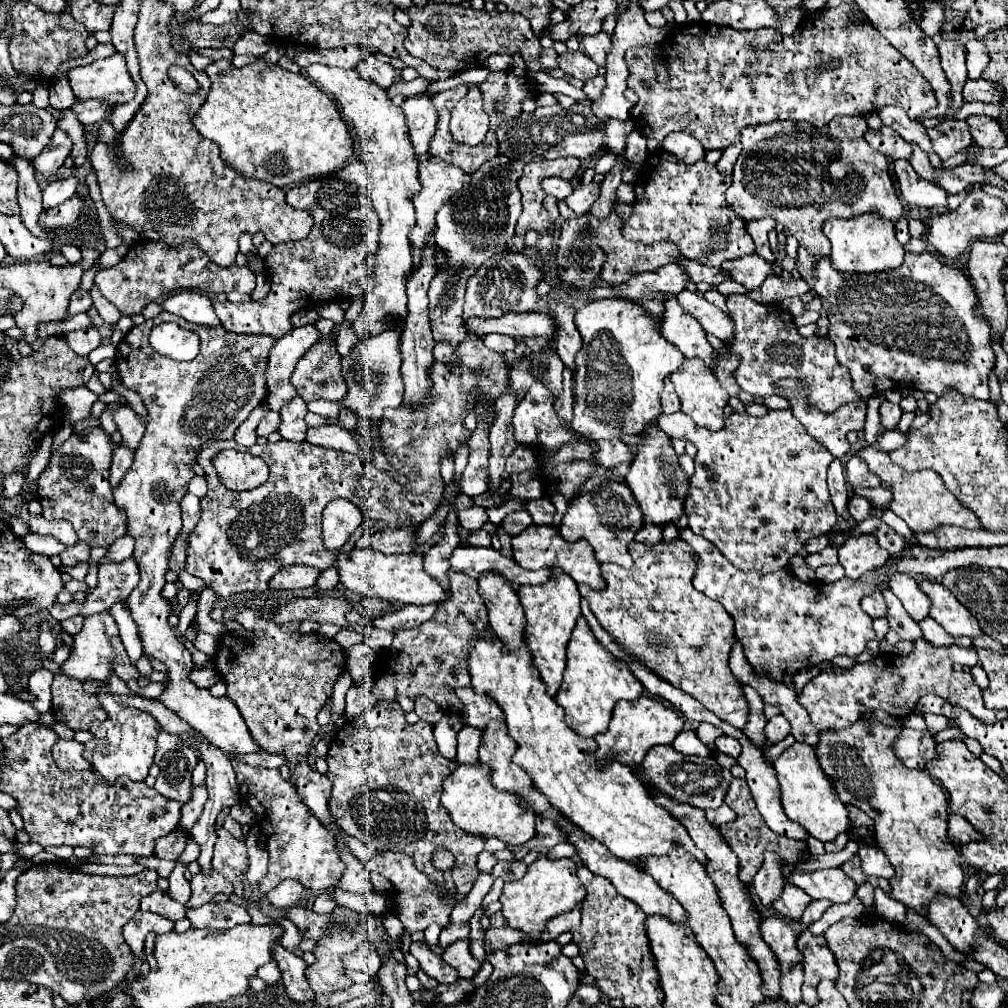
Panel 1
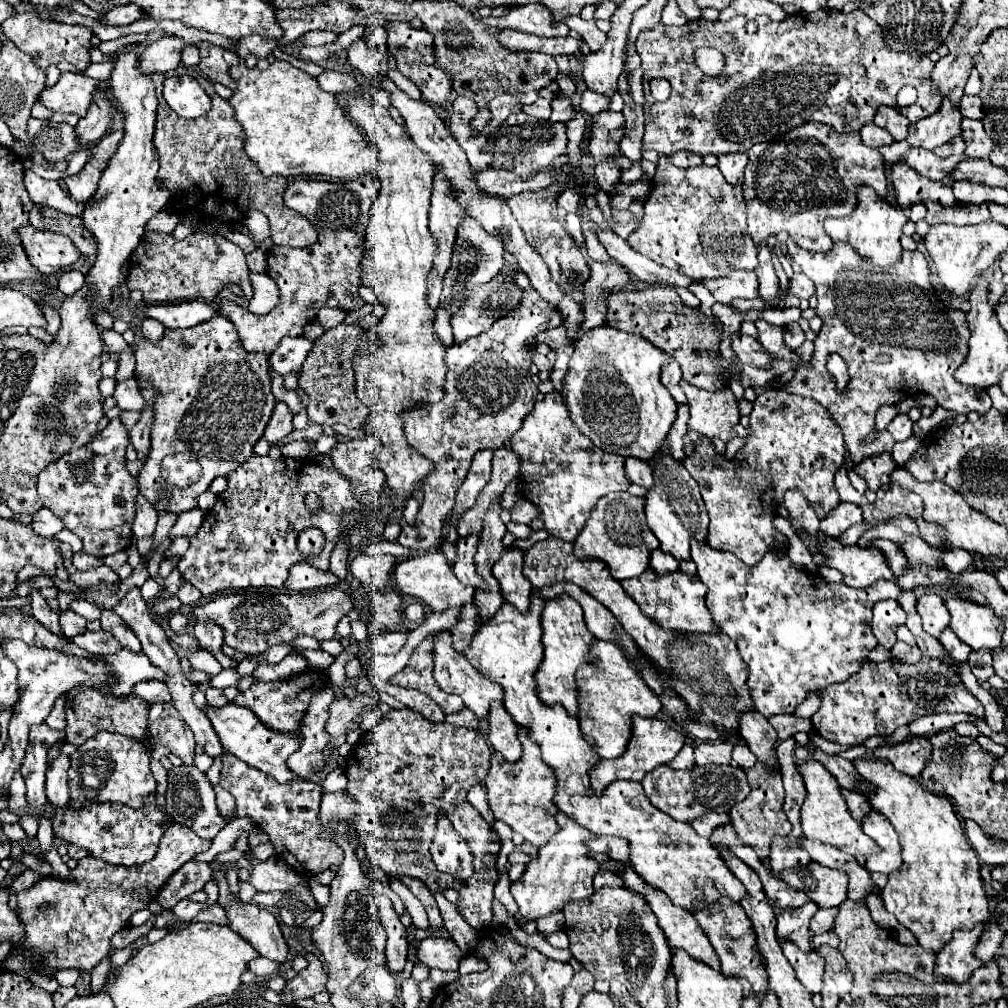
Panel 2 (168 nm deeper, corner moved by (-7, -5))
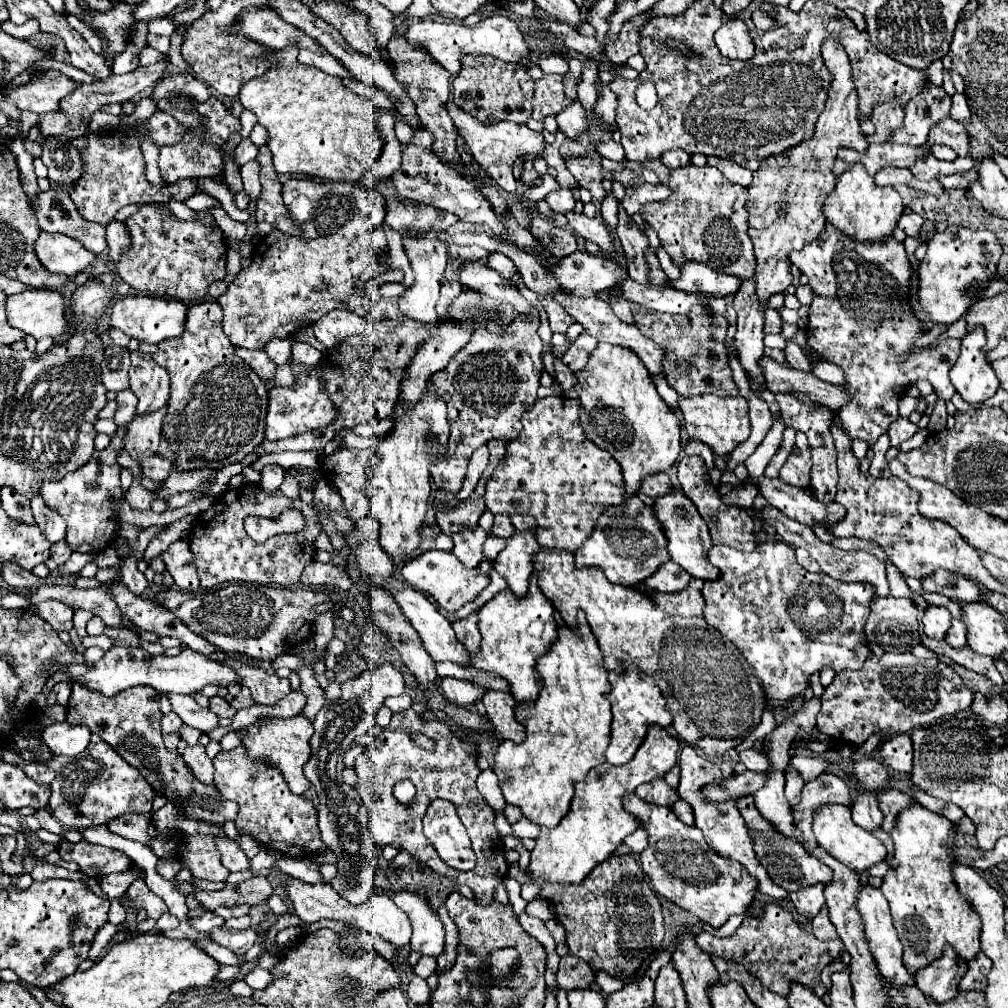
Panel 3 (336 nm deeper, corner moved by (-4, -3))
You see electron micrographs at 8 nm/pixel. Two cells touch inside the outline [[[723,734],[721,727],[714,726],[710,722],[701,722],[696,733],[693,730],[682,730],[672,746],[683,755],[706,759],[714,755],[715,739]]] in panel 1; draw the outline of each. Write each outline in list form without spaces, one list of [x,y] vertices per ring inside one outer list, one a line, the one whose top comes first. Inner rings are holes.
[[[701,722],[699,728],[697,728],[696,734],[699,735],[703,744],[706,744],[706,747],[714,753],[716,752],[715,739],[717,739],[718,736],[723,735],[724,732],[721,730],[721,727],[714,726],[714,724],[711,724],[710,722]]]
[[[682,730],[678,737],[675,738],[674,744],[678,752],[682,752],[683,755],[693,756],[693,757],[712,757],[714,753],[712,750],[703,744],[699,735],[697,735],[693,730]]]

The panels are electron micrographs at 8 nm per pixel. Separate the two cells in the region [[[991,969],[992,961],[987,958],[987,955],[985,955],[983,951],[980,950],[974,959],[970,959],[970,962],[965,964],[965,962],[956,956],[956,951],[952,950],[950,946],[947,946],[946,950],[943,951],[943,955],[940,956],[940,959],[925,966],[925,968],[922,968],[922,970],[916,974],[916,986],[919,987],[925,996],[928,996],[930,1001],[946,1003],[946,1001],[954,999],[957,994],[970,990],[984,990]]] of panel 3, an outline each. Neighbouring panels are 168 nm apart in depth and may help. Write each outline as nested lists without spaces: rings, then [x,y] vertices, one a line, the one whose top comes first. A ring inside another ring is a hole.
[[[947,946],[940,959],[916,974],[916,986],[930,1001],[946,1003],[961,993],[959,983],[967,970],[968,966],[956,956],[956,951]]]
[[[980,950],[974,959],[970,959],[970,962],[966,965],[968,966],[968,970],[960,980],[960,992],[984,990],[987,985],[989,972],[992,969],[992,961]]]

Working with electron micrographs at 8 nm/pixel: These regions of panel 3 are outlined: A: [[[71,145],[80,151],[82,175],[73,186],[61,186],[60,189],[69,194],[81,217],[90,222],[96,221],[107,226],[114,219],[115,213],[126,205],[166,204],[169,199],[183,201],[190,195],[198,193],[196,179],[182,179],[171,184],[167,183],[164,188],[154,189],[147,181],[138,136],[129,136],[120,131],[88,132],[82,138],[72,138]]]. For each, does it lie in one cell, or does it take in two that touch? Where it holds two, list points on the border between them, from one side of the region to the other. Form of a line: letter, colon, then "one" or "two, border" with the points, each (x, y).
A: one

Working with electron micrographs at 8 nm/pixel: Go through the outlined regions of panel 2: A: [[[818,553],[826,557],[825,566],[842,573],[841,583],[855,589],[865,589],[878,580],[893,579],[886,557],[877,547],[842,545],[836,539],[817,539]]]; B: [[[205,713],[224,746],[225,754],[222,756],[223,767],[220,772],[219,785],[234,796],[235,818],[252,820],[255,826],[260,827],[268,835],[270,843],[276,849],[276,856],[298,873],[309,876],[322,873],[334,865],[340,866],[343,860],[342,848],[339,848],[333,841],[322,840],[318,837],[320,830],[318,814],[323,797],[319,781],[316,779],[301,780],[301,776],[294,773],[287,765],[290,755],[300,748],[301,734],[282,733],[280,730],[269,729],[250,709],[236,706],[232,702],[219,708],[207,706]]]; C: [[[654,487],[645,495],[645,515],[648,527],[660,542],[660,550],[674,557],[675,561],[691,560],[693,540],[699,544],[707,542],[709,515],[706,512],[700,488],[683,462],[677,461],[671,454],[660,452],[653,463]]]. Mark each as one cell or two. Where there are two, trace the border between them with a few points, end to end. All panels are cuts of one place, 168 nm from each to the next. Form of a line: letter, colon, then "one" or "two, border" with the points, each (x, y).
A: one
B: two, border (225, 752), (234, 754), (279, 782), (300, 780)
C: one

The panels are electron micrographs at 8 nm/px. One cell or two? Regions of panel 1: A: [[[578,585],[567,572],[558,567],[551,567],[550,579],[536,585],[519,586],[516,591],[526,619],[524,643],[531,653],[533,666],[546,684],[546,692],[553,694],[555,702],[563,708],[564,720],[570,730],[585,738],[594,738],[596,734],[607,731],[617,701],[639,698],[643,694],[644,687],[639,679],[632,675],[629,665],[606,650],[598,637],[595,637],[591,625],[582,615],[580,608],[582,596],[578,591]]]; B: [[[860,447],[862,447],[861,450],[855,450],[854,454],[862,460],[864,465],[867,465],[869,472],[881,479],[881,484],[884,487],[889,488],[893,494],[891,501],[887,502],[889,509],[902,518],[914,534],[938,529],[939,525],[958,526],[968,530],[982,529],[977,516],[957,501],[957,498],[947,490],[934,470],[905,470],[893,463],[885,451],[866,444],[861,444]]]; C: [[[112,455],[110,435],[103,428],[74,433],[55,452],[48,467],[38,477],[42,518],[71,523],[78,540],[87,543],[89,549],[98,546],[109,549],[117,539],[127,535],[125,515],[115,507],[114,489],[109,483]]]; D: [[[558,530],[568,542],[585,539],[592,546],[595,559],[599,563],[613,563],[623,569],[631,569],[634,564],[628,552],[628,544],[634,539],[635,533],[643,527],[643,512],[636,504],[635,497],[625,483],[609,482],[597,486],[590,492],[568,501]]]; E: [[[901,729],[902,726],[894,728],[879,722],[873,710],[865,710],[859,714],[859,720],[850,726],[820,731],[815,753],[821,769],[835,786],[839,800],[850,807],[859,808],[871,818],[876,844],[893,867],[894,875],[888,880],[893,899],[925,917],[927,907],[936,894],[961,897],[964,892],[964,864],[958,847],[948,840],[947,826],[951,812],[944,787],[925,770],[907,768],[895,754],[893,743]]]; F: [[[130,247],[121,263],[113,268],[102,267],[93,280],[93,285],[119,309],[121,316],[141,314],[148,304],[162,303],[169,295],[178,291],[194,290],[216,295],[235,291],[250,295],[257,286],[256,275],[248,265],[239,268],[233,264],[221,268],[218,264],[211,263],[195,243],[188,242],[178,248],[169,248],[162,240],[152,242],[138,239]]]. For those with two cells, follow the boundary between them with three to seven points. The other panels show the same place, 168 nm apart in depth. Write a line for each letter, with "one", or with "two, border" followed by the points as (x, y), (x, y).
A: two, border (581, 614), (576, 620), (568, 639), (565, 649), (562, 680), (553, 694)
B: one
C: one
D: one
E: one
F: one

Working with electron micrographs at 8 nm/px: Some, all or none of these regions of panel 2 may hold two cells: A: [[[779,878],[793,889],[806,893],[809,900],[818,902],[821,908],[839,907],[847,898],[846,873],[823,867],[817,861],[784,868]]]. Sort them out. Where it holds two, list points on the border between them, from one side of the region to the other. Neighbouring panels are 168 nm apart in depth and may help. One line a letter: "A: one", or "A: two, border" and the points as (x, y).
A: one

